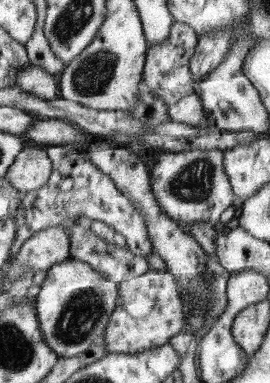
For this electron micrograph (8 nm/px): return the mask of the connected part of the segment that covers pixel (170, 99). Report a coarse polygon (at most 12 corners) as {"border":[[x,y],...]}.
{"border":[[175,21],[148,49],[144,83],[167,106],[198,91],[200,37]]}

